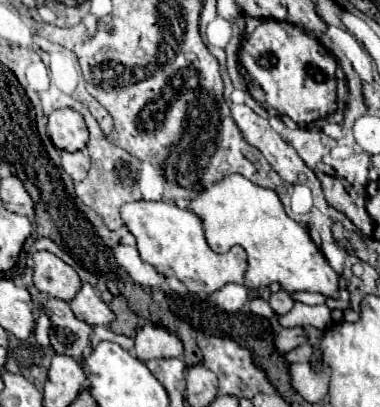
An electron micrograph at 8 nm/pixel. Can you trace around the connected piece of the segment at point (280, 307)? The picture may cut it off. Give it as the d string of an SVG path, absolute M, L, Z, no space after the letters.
M280 289L280 291L276 291L276 293L270 295L270 307L278 315L286 315L292 309L292 305L294 305L294 299L284 289Z

